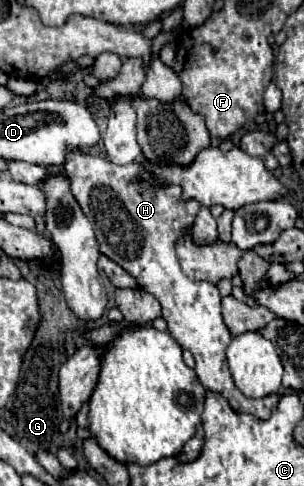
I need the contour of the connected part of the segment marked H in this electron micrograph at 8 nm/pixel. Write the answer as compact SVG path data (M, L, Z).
M67 150L59 174L69 180L71 194L93 224L101 254L125 268L143 290L151 292L161 302L169 334L183 350L189 350L195 356L195 372L201 384L209 392L221 394L233 412L267 420L281 400L281 394L253 400L235 388L225 358L231 334L221 318L219 290L209 282L189 280L175 254L177 238L193 224L201 204L197 200L181 200L181 186L177 184L159 184L155 176L143 168L141 160L119 166L107 158L91 156L81 150Z

